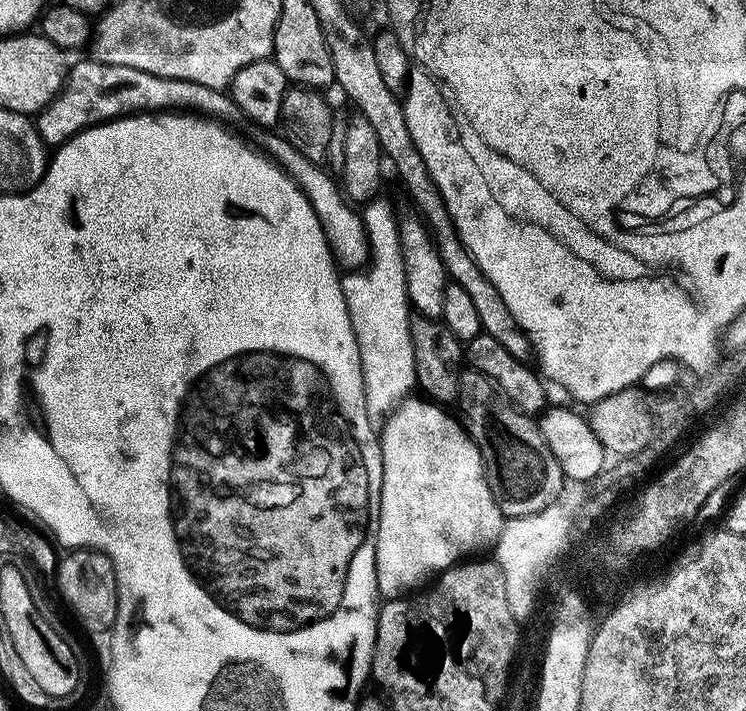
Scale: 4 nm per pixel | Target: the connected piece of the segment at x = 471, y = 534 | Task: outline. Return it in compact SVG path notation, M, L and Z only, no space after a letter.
M428 398L416 399L402 404L382 430L384 489L379 507L380 533L376 535L376 573L380 596L385 601L407 597L457 564L491 553L499 544L506 523L492 497L484 459L480 447L472 441L472 433L448 413L451 411L447 407Z

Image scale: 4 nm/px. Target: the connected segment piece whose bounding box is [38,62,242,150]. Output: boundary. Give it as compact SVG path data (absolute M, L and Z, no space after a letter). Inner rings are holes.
M80 64L68 76L68 81L63 81L58 95L50 107L44 109L38 117L40 136L44 139L49 149L59 149L61 144L68 143L72 137L87 128L97 128L100 124L111 124L114 120L124 120L127 116L141 114L195 114L213 122L229 122L228 120L241 119L242 113L236 101L227 91L202 86L198 82L189 80L166 80L128 66L112 67L109 64Z

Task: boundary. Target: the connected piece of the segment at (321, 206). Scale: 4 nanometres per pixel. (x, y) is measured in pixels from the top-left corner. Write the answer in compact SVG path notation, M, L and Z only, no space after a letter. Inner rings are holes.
M272 140L266 149L267 155L279 167L283 168L292 181L304 192L304 197L312 204L318 214L318 218L324 227L324 233L328 244L332 248L332 254L336 263L344 270L360 270L369 263L370 249L368 247L368 235L364 227L364 221L359 215L351 212L349 201L342 195L341 189L319 168L315 159L309 158L299 147L287 144L284 140Z

